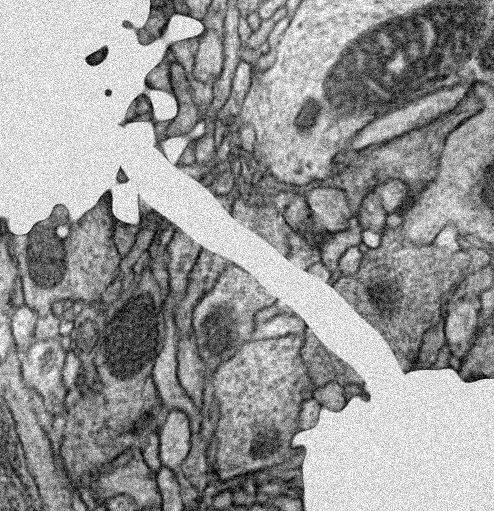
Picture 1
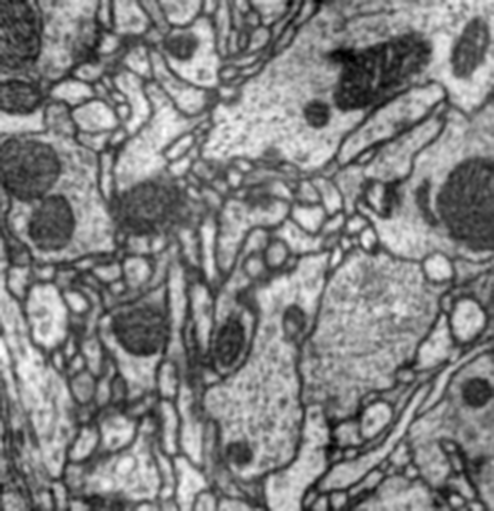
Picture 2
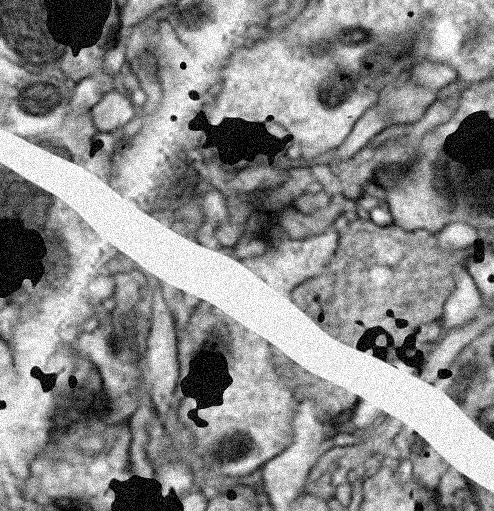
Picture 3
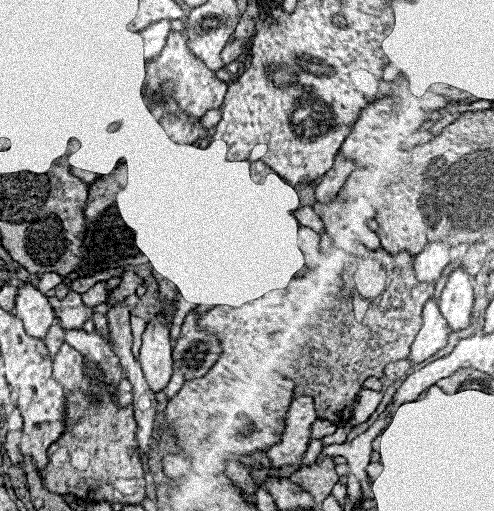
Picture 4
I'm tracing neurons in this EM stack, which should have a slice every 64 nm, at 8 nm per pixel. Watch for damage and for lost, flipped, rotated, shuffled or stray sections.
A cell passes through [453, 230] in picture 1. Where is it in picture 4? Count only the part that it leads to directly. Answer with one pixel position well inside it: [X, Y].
[429, 265]

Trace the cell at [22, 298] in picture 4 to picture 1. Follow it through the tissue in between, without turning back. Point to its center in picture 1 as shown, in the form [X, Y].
[42, 371]

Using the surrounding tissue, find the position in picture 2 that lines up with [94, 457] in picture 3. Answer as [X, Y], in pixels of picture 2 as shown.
[119, 452]

